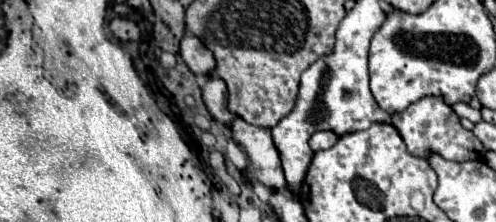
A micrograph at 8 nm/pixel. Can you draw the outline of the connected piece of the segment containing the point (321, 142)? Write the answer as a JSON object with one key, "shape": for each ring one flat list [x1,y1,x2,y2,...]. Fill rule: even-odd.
{"shape":[[316,131,310,139,310,147,314,151,320,151,320,149,332,147,336,141,338,141,338,135,334,131]]}

